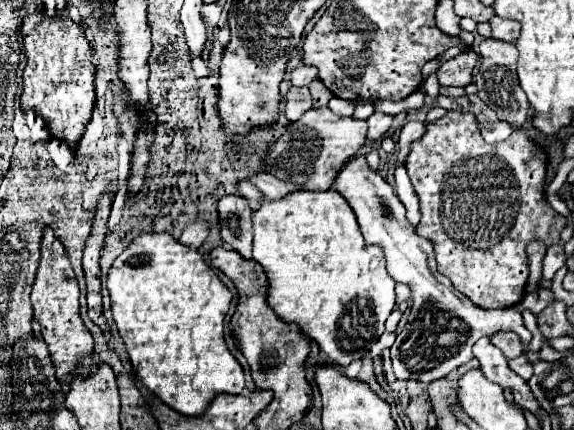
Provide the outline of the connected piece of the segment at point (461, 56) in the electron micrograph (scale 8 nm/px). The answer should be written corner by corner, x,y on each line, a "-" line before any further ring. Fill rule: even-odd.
464,49
456,57
448,59
438,69
440,85
450,85
450,87
470,85
472,83
472,69
476,65
476,59
478,59
478,55
472,49

